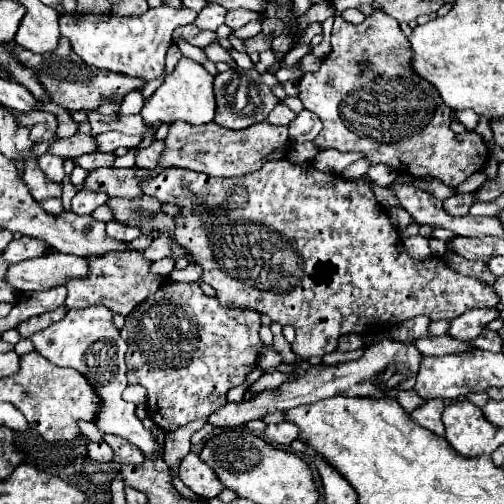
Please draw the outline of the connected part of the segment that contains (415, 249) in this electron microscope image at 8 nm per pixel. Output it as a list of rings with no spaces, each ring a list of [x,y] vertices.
[[[415,234],[415,236],[409,236],[403,240],[405,244],[405,250],[409,252],[409,256],[413,260],[425,260],[431,256],[431,250],[429,250],[429,240],[421,234]]]

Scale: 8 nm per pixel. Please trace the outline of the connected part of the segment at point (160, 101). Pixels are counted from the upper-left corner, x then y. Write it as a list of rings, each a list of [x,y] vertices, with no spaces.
[[[181,58],[175,72],[169,74],[165,78],[165,82],[159,86],[159,90],[145,102],[141,116],[143,122],[147,124],[155,124],[155,122],[177,122],[177,120],[185,120],[191,124],[209,124],[215,118],[215,96],[213,96],[213,80],[215,76],[211,76],[201,64],[189,60],[189,58]]]

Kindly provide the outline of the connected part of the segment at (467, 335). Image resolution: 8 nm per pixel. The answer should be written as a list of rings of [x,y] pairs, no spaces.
[[[483,308],[483,310],[467,310],[467,314],[461,314],[459,318],[451,320],[449,336],[457,340],[475,340],[491,320],[499,318],[497,308]]]

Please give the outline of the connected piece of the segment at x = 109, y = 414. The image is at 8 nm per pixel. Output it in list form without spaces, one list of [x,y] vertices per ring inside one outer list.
[[[89,306],[79,310],[73,308],[61,322],[55,322],[53,326],[41,330],[39,334],[33,334],[31,342],[35,346],[35,352],[39,352],[43,358],[53,362],[55,366],[73,368],[81,372],[89,380],[89,384],[97,390],[99,398],[103,400],[103,412],[99,414],[95,424],[103,434],[117,434],[129,440],[139,450],[143,450],[143,454],[151,454],[151,458],[161,458],[163,446],[155,442],[153,432],[147,430],[135,416],[135,404],[125,402],[121,398],[121,392],[127,388],[127,378],[125,378],[127,366],[123,360],[127,342],[121,338],[111,318],[113,318],[111,310],[103,306]]]

